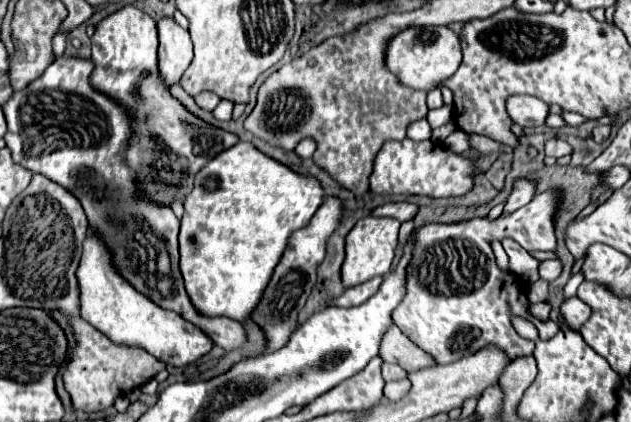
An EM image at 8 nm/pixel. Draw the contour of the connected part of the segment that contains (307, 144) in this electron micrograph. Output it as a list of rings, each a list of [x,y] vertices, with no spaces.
[[[311,138],[301,140],[295,148],[295,153],[301,158],[312,157],[316,150],[316,143]]]

